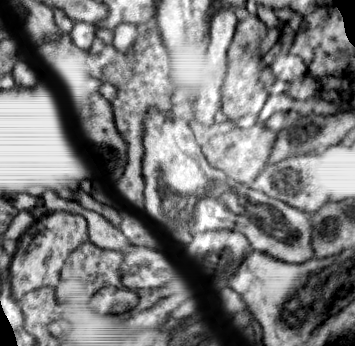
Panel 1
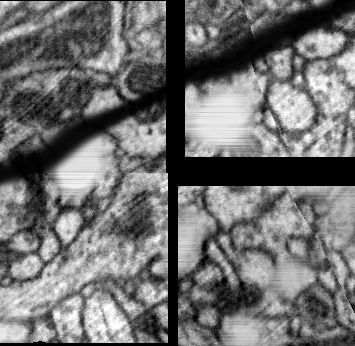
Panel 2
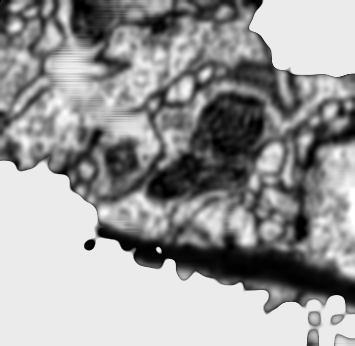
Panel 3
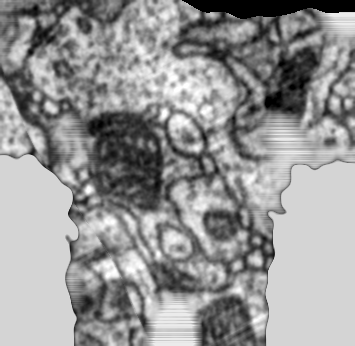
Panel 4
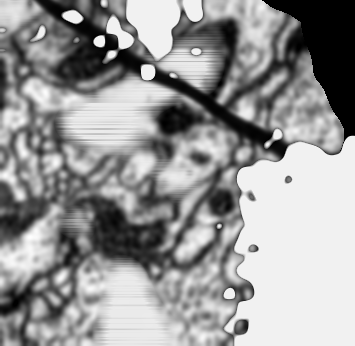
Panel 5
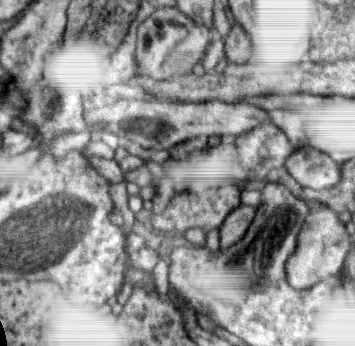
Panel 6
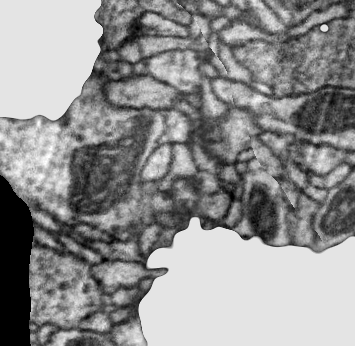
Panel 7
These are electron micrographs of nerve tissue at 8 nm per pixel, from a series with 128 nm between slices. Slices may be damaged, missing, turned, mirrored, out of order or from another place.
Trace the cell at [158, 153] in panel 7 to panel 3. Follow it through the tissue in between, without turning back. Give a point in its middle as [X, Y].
[182, 91]

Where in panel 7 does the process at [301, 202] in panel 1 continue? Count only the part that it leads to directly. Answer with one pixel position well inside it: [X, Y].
[264, 215]

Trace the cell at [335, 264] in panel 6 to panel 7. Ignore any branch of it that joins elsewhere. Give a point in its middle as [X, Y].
[141, 91]

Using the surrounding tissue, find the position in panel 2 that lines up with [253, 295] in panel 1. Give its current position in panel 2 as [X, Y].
[127, 48]

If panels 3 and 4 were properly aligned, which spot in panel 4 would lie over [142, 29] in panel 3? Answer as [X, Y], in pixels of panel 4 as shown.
[240, 85]

